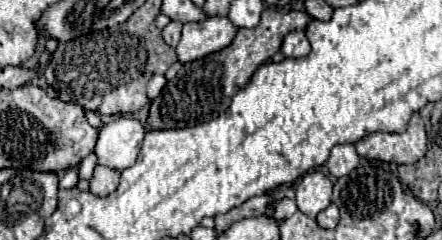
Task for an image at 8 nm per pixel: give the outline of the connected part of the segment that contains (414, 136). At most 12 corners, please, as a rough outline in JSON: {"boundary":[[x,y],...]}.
{"boundary":[[416,112],[400,134],[374,132],[356,142],[370,160],[414,164],[426,154]]}

